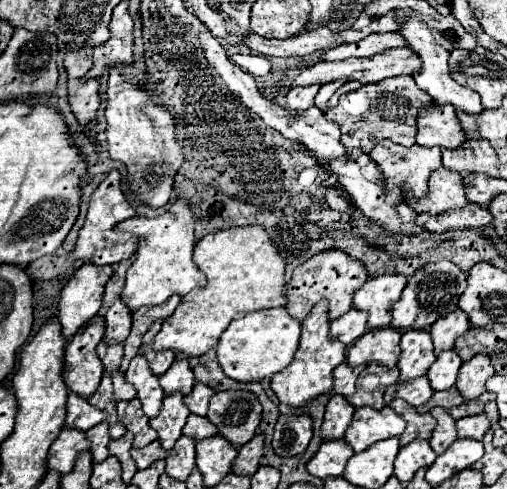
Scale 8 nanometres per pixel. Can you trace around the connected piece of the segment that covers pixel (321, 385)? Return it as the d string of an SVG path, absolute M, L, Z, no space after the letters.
M319 301L311 313L301 323L301 341L295 353L295 359L271 379L271 389L275 391L277 399L291 407L303 407L311 399L325 395L333 389L333 369L345 361L347 347L339 341L329 337L329 317L327 317L327 301Z

